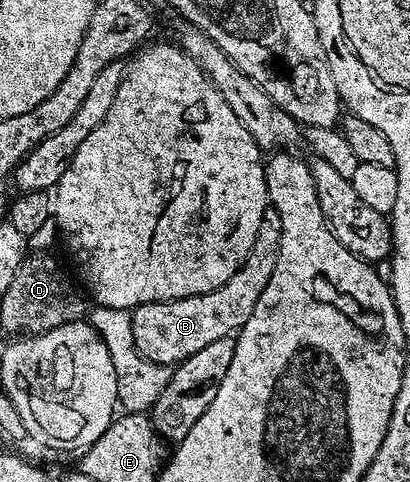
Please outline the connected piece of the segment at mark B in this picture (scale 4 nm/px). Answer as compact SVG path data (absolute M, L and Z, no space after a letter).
M269 208L261 216L257 240L253 240L253 248L249 256L245 256L245 264L241 264L221 288L172 302L146 302L130 311L136 352L147 361L171 368L193 356L193 352L201 352L201 348L213 344L213 340L238 335L245 320L253 316L253 308L257 308L257 300L261 300L261 292L265 292L265 284L269 284L269 276L273 276L273 268L277 268L280 252L281 216Z

